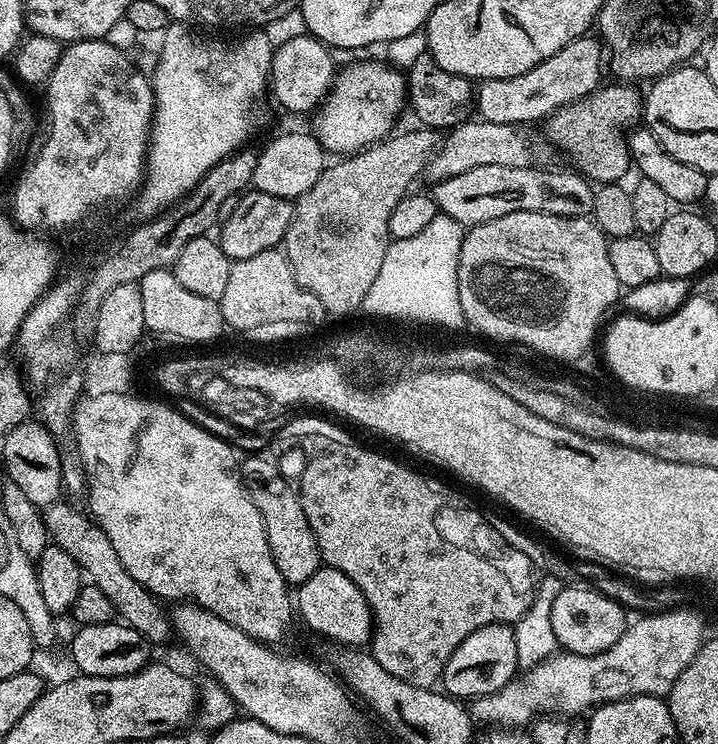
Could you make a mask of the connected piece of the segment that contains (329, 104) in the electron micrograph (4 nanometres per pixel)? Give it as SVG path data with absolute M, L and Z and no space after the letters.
M388 62L352 64L335 73L332 87L315 113L314 135L325 153L355 154L379 144L393 131L400 111L406 108L406 76Z

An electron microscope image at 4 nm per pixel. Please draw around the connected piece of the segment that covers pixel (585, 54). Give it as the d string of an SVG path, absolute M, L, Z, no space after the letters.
M585 34L574 38L574 42L562 46L558 54L550 54L550 58L538 62L538 66L526 70L526 74L483 81L474 96L474 108L479 119L513 126L524 126L520 124L534 120L544 122L564 105L597 91L602 84L600 71L606 68L606 48L593 36Z

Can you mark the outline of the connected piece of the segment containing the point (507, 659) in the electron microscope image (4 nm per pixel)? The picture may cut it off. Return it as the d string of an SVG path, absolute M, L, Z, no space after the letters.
M487 624L466 637L462 646L454 650L450 662L446 662L443 691L453 698L487 696L490 692L497 692L517 675L519 663L515 627L511 624Z

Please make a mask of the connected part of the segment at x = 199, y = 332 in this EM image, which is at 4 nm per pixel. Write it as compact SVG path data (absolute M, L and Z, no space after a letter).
M167 268L150 270L150 274L146 274L139 285L142 290L142 310L146 314L144 326L149 333L157 332L160 336L185 340L188 344L208 344L226 332L219 303L186 290L186 286L178 282L175 271Z

